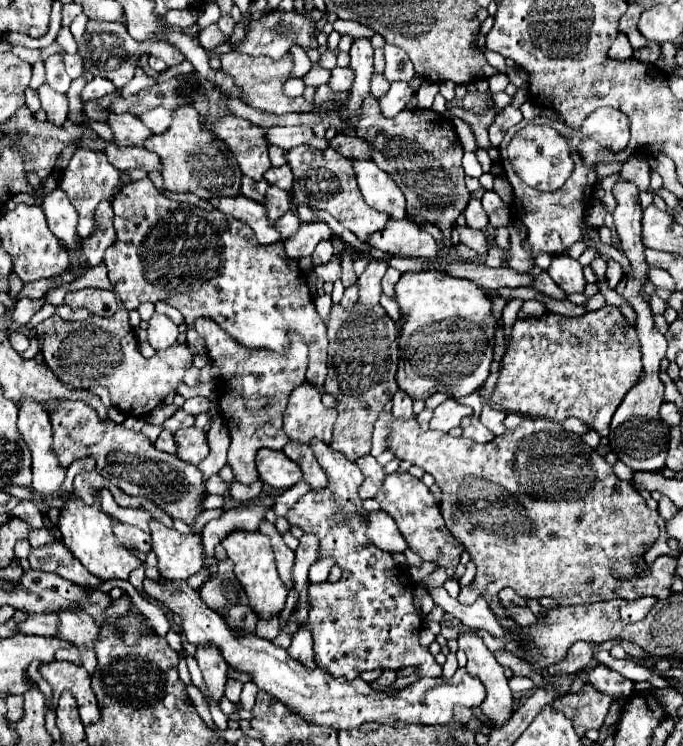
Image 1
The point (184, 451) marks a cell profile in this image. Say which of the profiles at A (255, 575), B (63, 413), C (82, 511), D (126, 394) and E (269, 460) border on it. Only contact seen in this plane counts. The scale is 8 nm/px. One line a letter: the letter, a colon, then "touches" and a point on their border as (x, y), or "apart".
A: apart
B: touches (186, 462)
C: apart
D: apart
E: apart

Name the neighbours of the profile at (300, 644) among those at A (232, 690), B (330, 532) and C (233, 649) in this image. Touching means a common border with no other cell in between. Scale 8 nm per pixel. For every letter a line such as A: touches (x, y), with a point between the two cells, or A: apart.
A: apart
B: touches (313, 642)
C: touches (298, 660)

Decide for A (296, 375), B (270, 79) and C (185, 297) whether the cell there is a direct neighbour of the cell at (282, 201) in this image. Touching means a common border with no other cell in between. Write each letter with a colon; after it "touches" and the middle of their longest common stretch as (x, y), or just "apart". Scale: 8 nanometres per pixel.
A: apart
B: apart
C: touches (284, 214)

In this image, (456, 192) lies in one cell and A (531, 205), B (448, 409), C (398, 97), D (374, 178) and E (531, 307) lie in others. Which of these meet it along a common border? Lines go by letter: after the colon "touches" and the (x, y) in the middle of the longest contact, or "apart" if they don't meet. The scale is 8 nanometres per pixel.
A: apart
B: apart
C: touches (383, 114)
D: touches (393, 181)
E: apart

